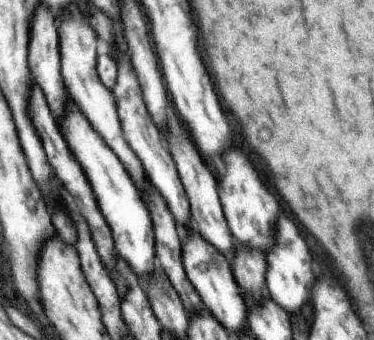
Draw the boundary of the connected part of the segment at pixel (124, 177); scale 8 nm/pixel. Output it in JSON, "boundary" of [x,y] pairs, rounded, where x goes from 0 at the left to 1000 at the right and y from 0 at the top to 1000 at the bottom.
{"boundary":[[[187,288],[176,294],[155,371],[193,459],[209,471],[246,556],[257,606],[294,674],[307,747],[334,765],[340,785],[372,818],[372,829],[388,835],[417,771],[417,700],[409,694],[409,650],[377,565],[313,456],[294,441],[281,412]]]}

